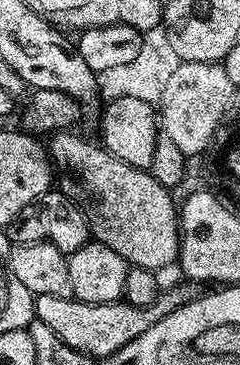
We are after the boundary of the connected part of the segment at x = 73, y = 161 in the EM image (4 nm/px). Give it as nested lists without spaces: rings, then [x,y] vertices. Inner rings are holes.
[[[79,132],[52,133],[49,157],[57,175],[57,186],[87,217],[92,239],[113,248],[117,256],[127,261],[128,267],[140,266],[156,272],[163,272],[166,266],[174,267],[179,256],[179,210],[177,202],[171,199],[172,191],[157,184],[150,172],[133,168],[125,164],[125,160],[117,160],[117,156],[104,150],[102,145],[90,146],[81,135],[75,133]]]

